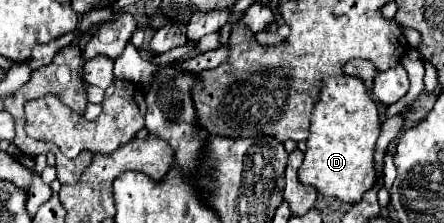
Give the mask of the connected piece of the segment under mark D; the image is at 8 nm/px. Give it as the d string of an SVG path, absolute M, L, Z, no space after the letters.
M325 77L321 81L319 99L309 117L309 137L305 159L297 171L303 185L311 185L317 193L337 197L345 203L357 203L365 191L375 185L373 149L381 133L377 105L357 77Z

